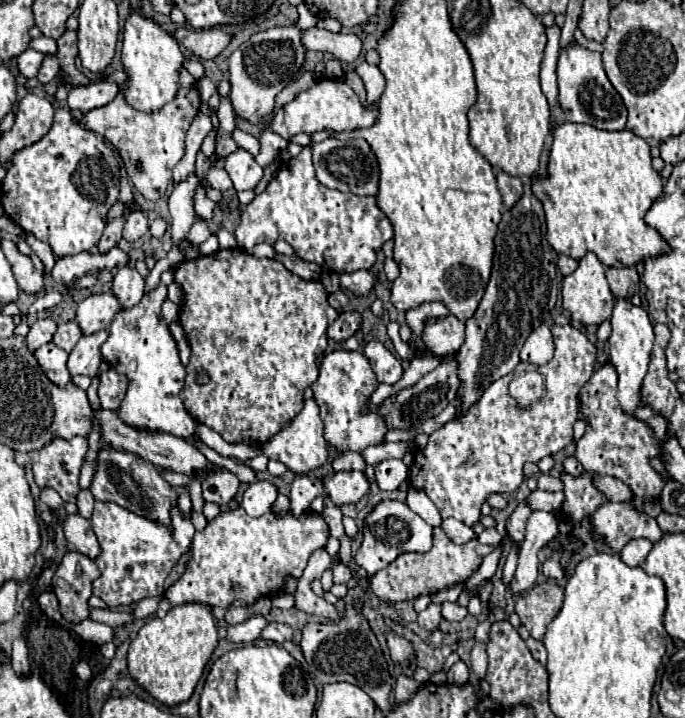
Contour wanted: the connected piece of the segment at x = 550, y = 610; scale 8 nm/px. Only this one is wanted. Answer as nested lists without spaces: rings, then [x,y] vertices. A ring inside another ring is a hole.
[[[546,581],[526,589],[516,599],[516,613],[522,625],[528,627],[534,639],[542,639],[548,623],[558,615],[562,607],[562,587],[554,581]]]

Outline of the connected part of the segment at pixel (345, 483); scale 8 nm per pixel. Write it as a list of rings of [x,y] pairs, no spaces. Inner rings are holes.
[[[340,471],[324,479],[324,487],[328,497],[336,505],[358,503],[370,489],[370,481],[364,471]]]

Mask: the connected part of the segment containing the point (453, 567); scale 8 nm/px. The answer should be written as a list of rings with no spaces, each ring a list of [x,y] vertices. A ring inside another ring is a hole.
[[[436,527],[434,529],[434,547],[428,553],[402,553],[396,561],[392,561],[386,569],[380,569],[370,581],[372,581],[372,591],[384,599],[384,601],[406,601],[406,599],[416,599],[418,595],[432,595],[440,589],[452,587],[456,583],[464,583],[482,563],[482,559],[492,553],[494,547],[486,547],[482,543],[468,541],[464,545],[452,543],[446,533]]]

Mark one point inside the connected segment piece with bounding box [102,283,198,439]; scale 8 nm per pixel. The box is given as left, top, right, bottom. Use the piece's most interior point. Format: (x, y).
(140, 345)

